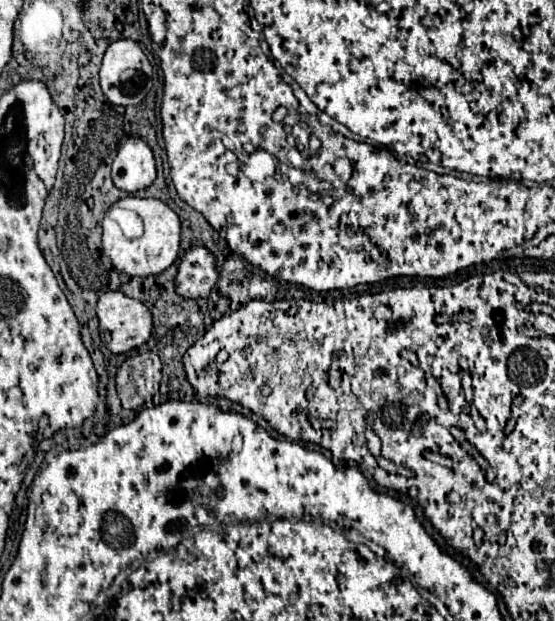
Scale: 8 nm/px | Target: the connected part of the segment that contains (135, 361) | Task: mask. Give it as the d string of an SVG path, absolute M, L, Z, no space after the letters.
M133 351L119 365L115 375L115 387L123 409L137 409L159 392L161 363L155 351Z

